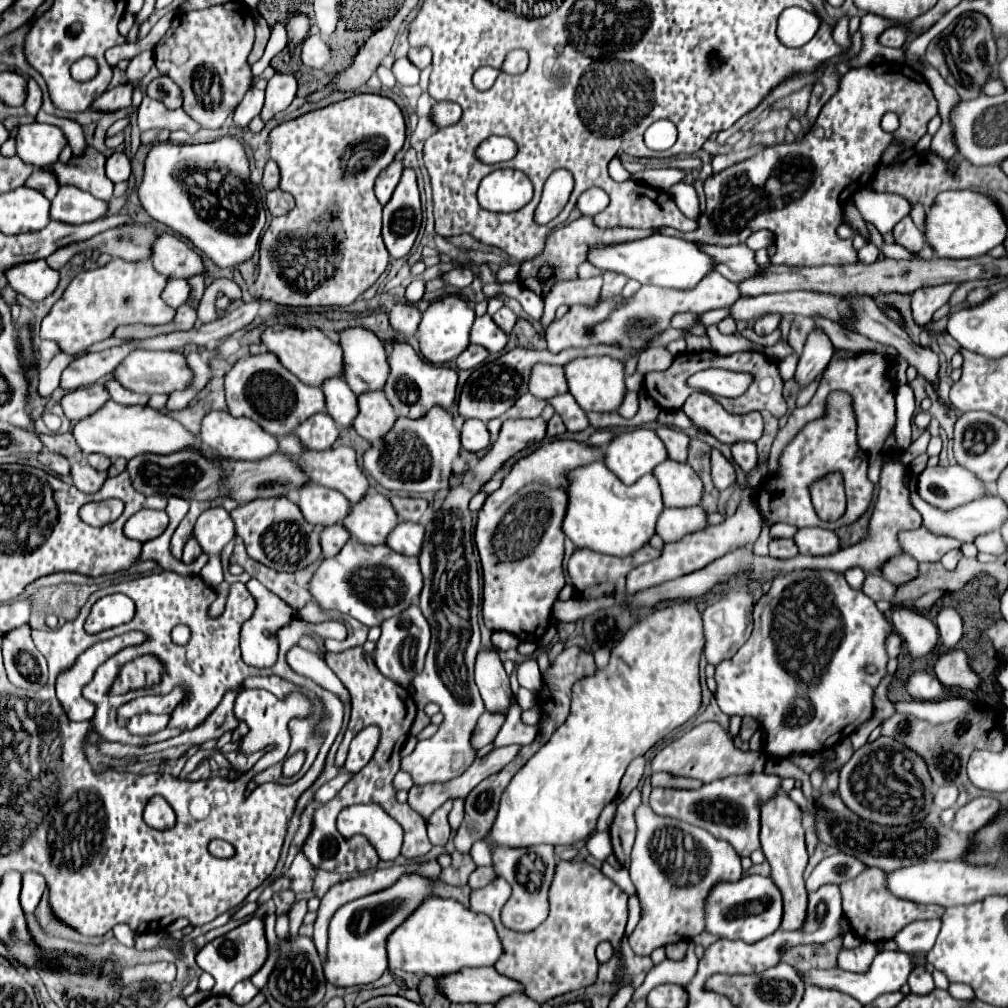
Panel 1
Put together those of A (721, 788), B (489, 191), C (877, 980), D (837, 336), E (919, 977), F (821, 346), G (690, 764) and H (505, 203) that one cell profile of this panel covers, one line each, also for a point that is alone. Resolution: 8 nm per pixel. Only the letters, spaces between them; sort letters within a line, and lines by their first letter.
A
B H
C
D
E
F
G

